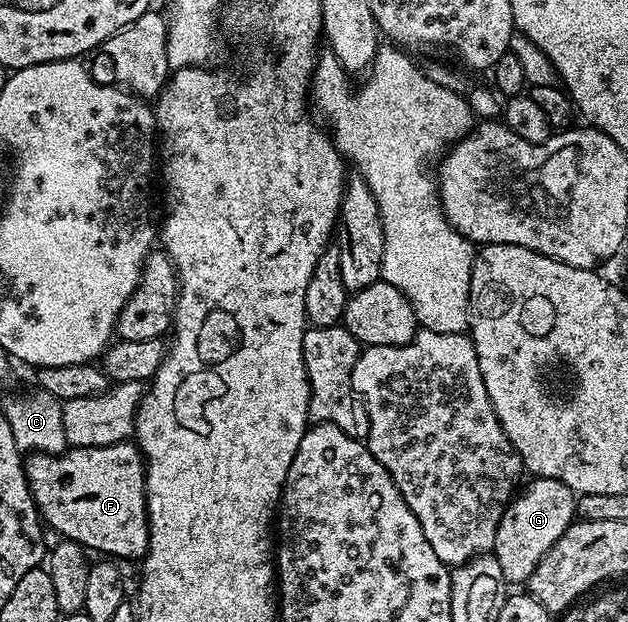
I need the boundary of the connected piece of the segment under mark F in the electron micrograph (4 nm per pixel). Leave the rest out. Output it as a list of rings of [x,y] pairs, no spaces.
[[[123,441],[107,447],[72,447],[66,449],[64,454],[43,454],[33,452],[24,459],[25,478],[29,482],[29,491],[33,494],[33,502],[37,505],[37,512],[41,521],[48,529],[55,531],[62,539],[70,542],[78,542],[86,551],[98,550],[98,555],[112,556],[114,559],[144,559],[149,547],[149,517],[147,516],[147,504],[145,503],[145,457],[141,455],[141,447],[132,441]]]

